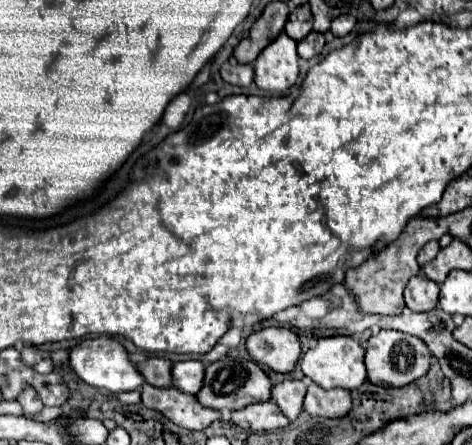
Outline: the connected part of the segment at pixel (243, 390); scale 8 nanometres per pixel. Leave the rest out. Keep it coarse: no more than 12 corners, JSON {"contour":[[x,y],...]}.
{"contour":[[254,361],[206,365],[198,401],[234,411],[272,397]]}

